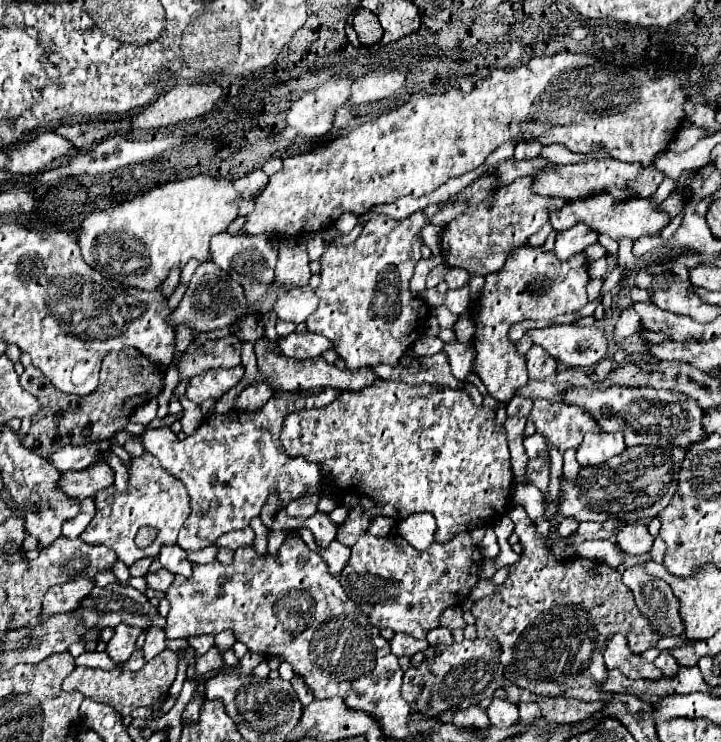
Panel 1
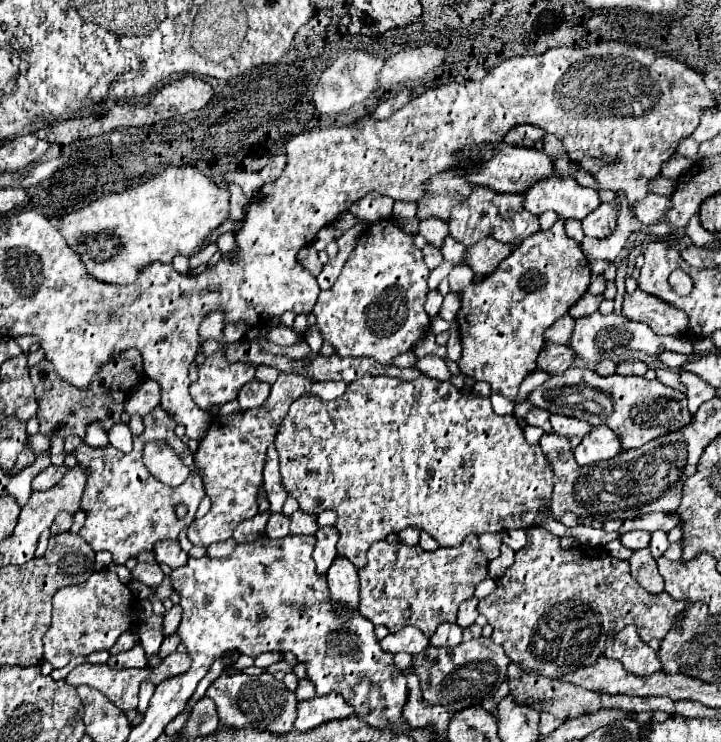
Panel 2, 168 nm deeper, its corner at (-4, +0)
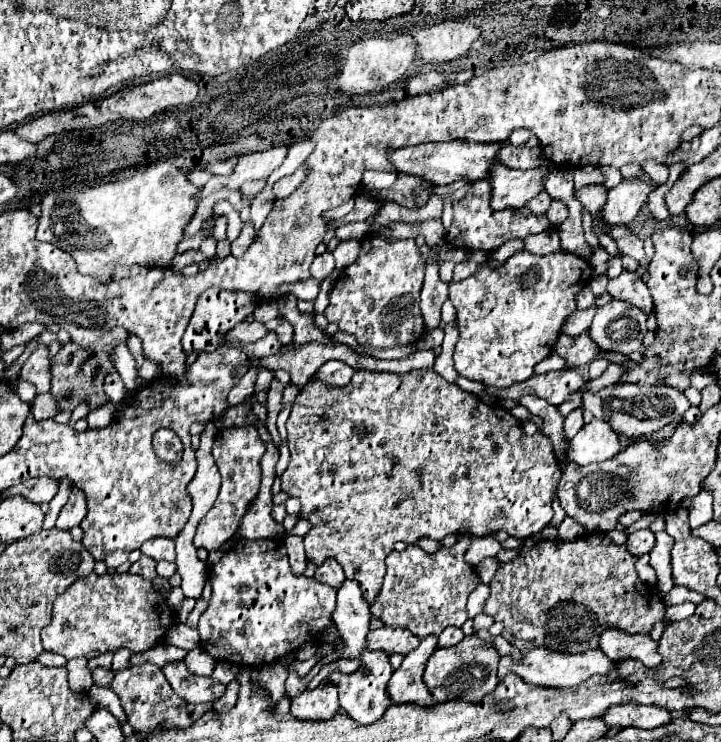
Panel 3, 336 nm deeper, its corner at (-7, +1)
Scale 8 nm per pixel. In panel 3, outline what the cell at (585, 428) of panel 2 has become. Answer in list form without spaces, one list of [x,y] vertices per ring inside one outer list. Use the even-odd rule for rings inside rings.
[[[575,408],[569,412],[565,418],[565,436],[571,440],[579,430],[583,428],[583,418],[581,418],[581,408]]]

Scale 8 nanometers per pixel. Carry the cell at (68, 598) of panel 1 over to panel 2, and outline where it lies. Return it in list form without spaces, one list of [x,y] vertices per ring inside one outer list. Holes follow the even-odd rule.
[[[114,571],[92,573],[82,585],[70,585],[54,595],[52,625],[44,635],[44,661],[54,667],[66,667],[70,659],[78,655],[90,655],[92,651],[108,651],[118,637],[134,625],[136,595],[126,583],[118,579]]]

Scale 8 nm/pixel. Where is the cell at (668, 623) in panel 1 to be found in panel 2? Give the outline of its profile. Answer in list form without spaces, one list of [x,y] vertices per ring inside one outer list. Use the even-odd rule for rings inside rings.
[[[642,549],[630,557],[630,569],[632,569],[632,577],[640,583],[642,589],[646,589],[654,595],[664,591],[664,581],[660,577],[656,561],[652,559],[648,549]]]

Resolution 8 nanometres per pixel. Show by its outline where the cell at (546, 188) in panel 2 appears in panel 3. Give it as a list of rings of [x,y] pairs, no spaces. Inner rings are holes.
[[[493,164],[491,168],[491,188],[493,198],[491,206],[495,210],[521,210],[545,190],[545,176],[549,170],[531,168],[531,170],[511,170],[505,164]]]

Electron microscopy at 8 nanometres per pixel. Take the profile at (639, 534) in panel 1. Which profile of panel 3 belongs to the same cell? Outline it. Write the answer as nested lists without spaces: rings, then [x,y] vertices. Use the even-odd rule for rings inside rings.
[[[637,530],[627,536],[627,550],[635,556],[651,552],[655,546],[655,534],[651,530]]]

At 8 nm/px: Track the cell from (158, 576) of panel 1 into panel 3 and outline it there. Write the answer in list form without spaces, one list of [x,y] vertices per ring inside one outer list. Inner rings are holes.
[[[141,556],[137,562],[133,562],[133,564],[131,564],[129,572],[139,574],[139,576],[141,576],[141,578],[145,578],[145,580],[153,580],[153,578],[157,576],[155,566],[157,566],[157,562],[155,562],[153,558],[149,558],[149,556]]]

